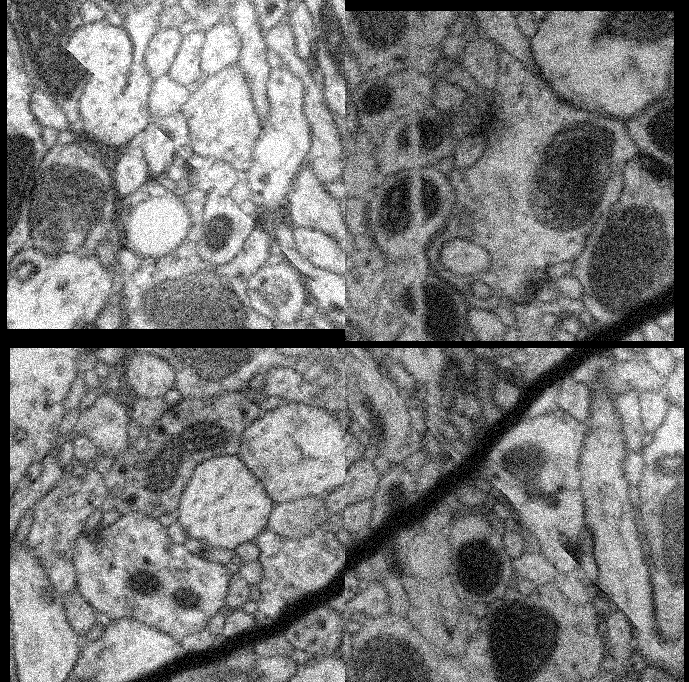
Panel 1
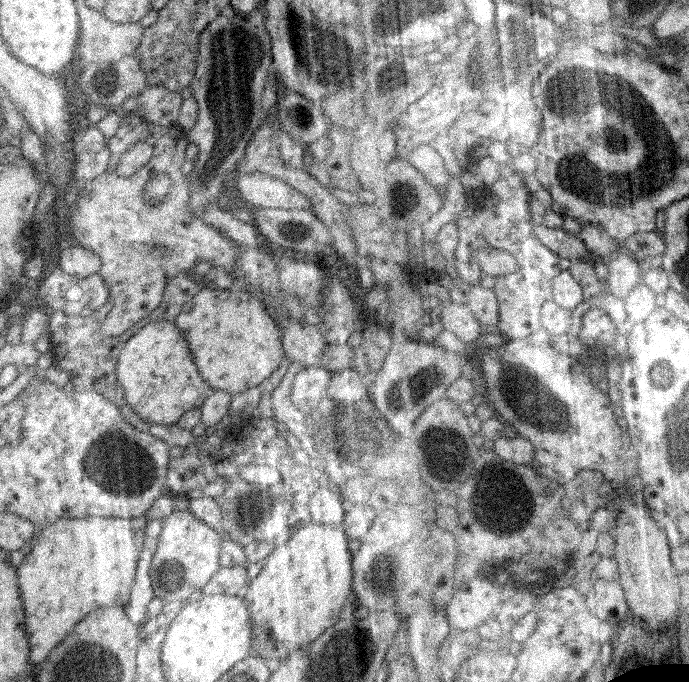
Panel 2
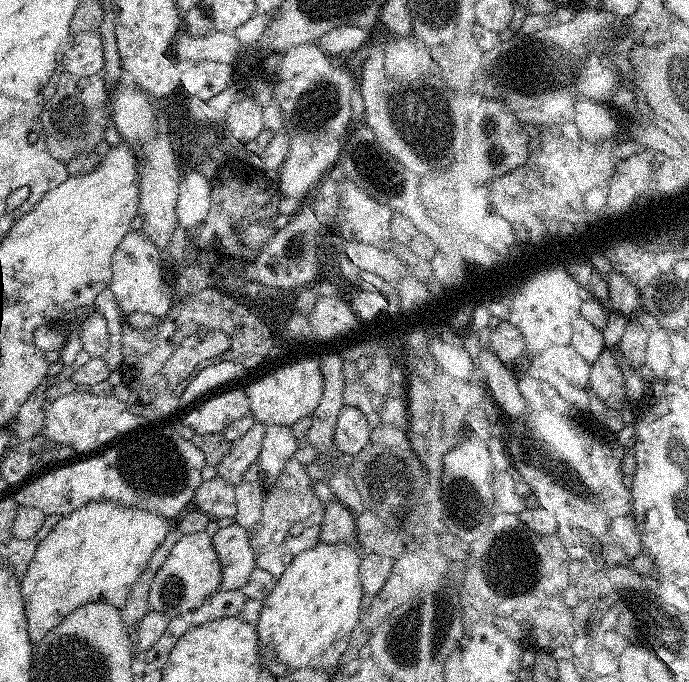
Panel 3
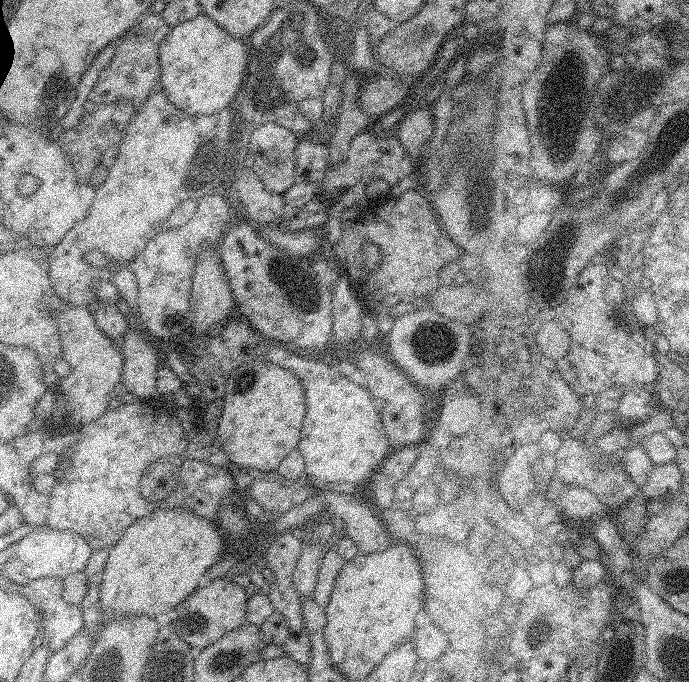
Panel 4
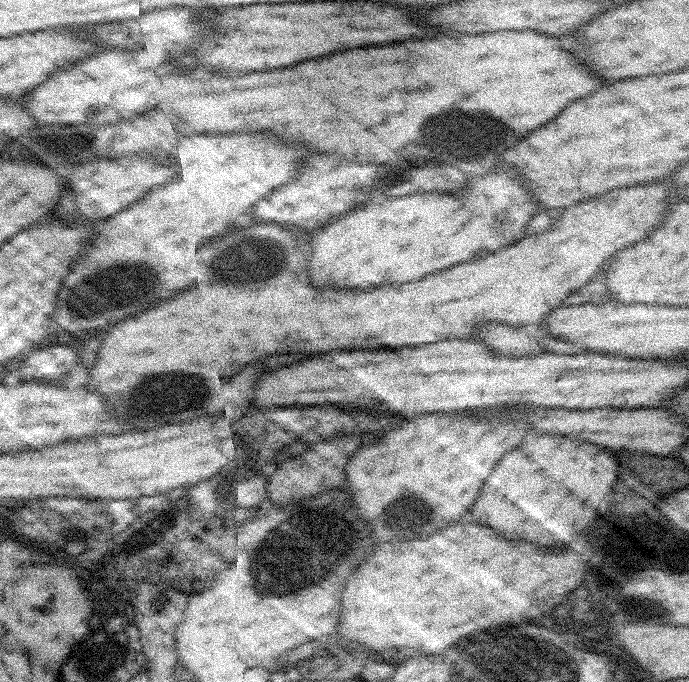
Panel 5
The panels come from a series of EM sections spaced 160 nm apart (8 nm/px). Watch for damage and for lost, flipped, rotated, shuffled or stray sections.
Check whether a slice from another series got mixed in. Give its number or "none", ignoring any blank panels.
5

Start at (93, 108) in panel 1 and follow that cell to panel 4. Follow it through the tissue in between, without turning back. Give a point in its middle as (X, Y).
(202, 68)

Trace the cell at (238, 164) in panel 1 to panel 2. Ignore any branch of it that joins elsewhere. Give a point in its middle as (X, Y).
(168, 53)

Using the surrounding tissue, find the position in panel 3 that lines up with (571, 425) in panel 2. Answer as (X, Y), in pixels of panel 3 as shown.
(576, 482)

